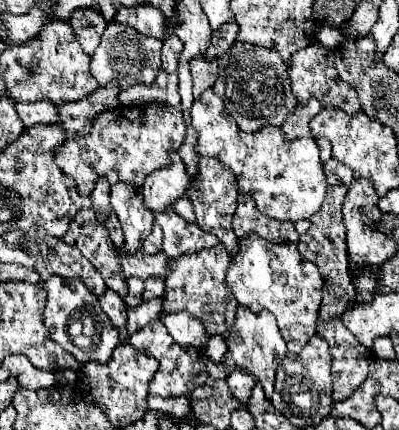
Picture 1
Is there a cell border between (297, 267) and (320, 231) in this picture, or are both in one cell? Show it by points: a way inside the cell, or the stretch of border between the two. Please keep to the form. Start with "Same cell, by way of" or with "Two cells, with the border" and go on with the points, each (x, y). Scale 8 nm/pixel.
Two cells, with the border (296, 244), (299, 253), (305, 259), (315, 263), (319, 273), (323, 276), (324, 287), (321, 308), (319, 309), (319, 319)

